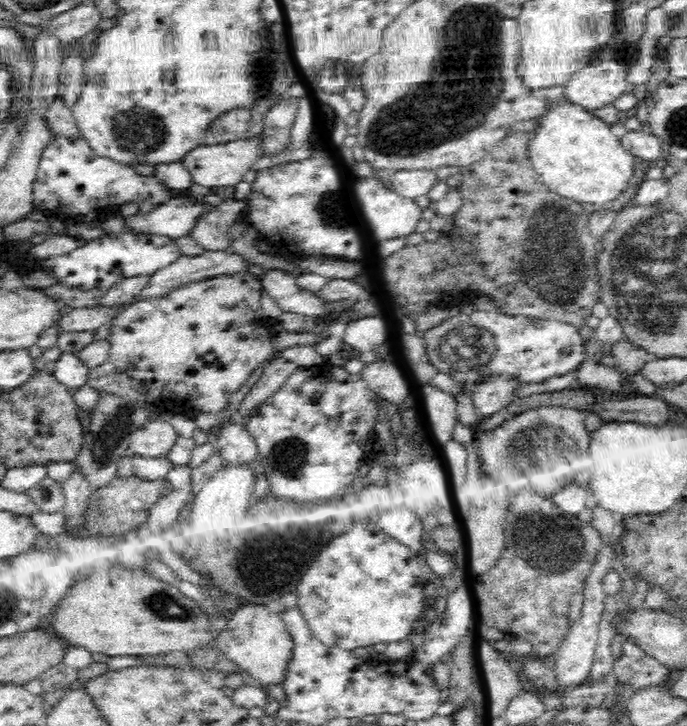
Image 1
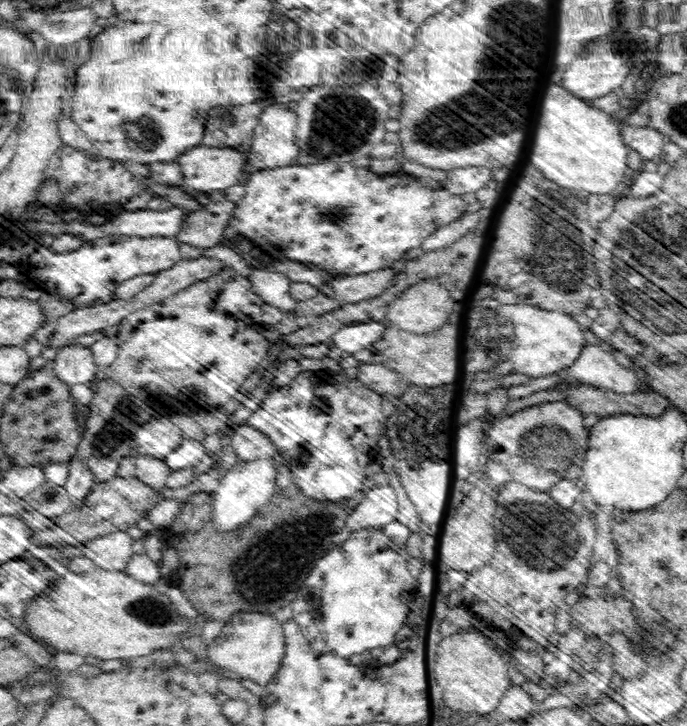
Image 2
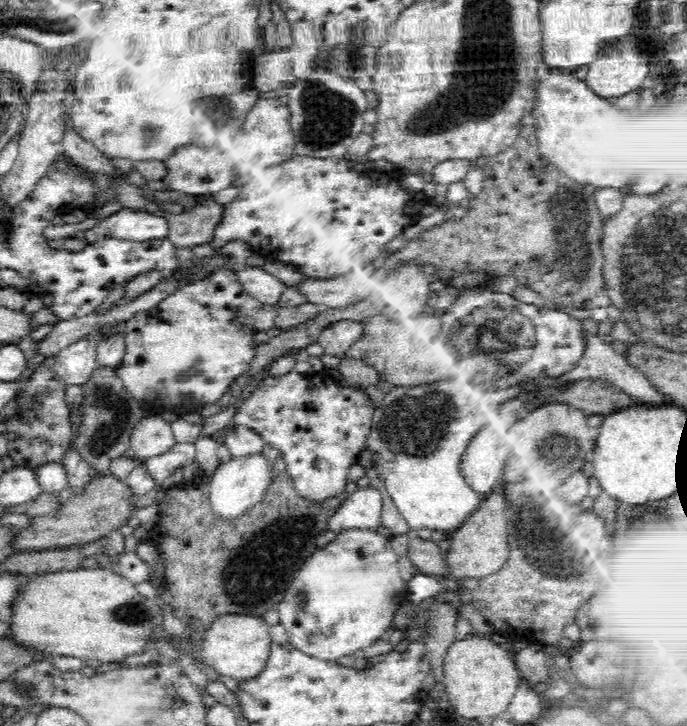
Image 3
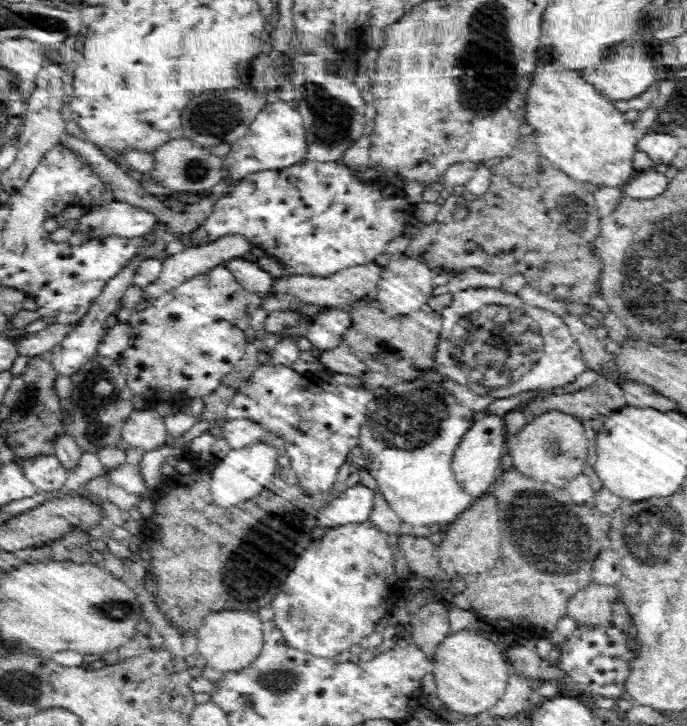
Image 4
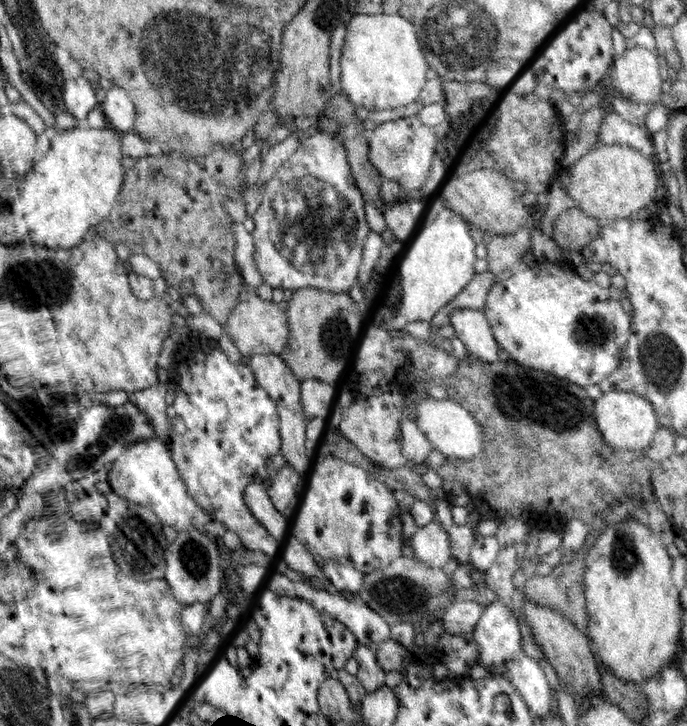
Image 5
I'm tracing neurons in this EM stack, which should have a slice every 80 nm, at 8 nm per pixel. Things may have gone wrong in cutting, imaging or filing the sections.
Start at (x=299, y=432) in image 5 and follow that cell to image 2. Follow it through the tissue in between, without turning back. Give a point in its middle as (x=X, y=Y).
(x=353, y=289)

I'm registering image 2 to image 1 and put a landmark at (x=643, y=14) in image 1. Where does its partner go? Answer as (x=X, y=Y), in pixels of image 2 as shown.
(x=638, y=8)

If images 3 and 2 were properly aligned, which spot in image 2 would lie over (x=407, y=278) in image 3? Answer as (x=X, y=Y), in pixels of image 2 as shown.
(x=427, y=284)

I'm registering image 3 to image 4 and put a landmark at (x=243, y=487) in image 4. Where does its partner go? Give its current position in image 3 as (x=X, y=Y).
(x=247, y=491)

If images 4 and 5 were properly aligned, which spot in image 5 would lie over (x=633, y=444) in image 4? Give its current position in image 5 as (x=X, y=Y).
(x=379, y=70)

